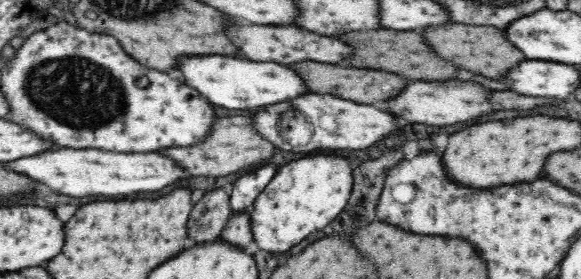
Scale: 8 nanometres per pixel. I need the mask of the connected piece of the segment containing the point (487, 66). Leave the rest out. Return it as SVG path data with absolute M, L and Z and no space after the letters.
M449 24L449 28L431 28L425 30L427 42L433 47L437 55L455 63L469 72L475 72L477 76L489 78L489 80L505 80L509 78L509 72L517 68L521 62L526 62L527 56L521 52L505 30L499 28L485 28L485 26L463 26L463 24Z

